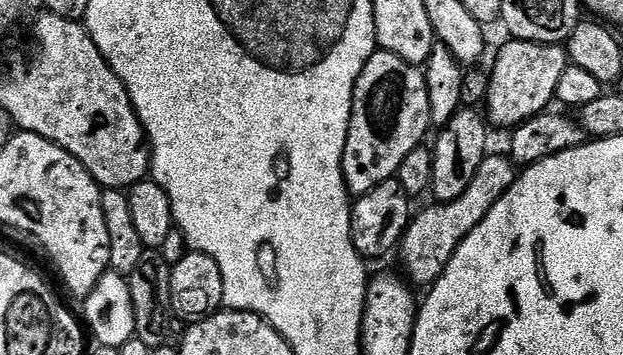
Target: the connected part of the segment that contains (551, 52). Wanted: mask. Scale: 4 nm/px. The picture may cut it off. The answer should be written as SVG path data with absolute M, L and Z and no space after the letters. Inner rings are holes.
M507 41L507 46L494 62L494 75L486 90L486 106L490 109L489 121L498 126L518 128L535 119L558 97L560 76L568 65L568 54L561 45L541 42Z

